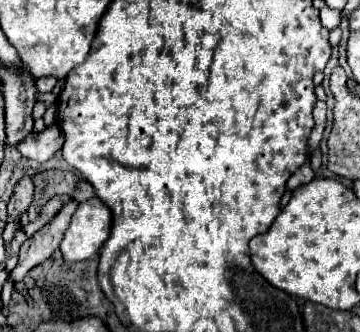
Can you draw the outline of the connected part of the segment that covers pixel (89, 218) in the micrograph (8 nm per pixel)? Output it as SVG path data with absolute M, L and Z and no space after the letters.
M93 196L77 206L71 224L63 236L61 252L67 262L81 262L95 256L109 236L111 212L105 204Z

